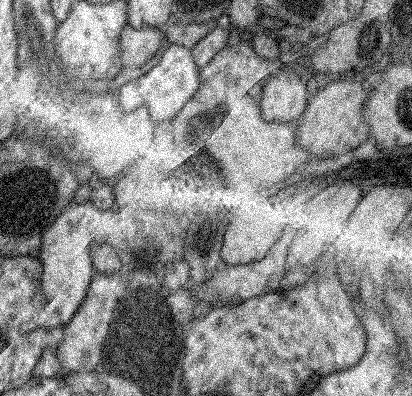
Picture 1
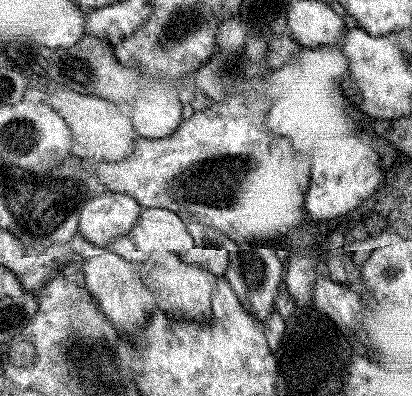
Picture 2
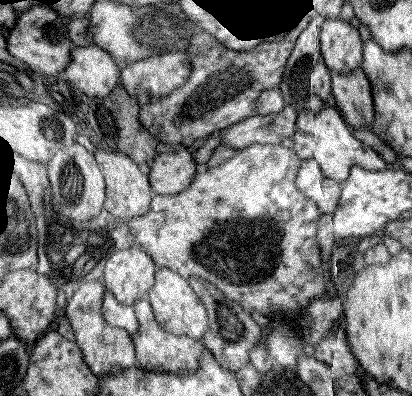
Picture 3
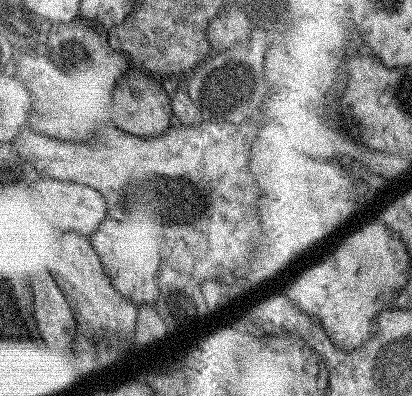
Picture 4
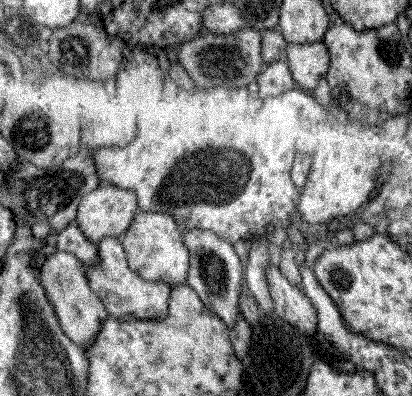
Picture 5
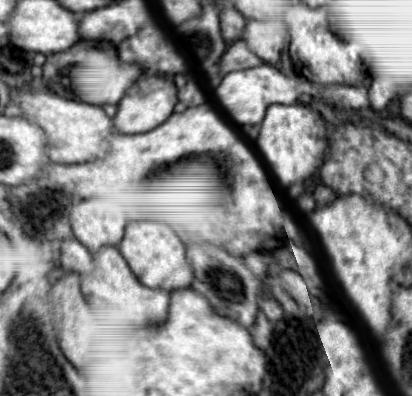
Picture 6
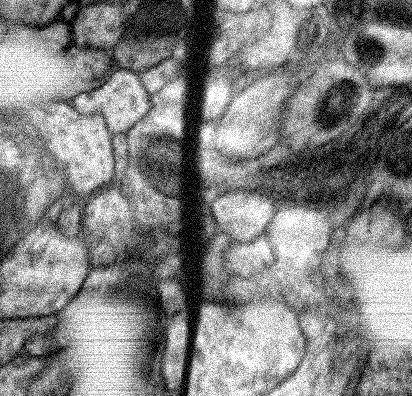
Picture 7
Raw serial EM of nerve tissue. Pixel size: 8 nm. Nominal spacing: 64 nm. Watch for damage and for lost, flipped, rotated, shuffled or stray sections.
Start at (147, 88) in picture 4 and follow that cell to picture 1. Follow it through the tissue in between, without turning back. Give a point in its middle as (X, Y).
(284, 100)

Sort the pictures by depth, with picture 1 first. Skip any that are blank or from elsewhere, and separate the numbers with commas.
1, 7, 3, 2, 5, 6, 4

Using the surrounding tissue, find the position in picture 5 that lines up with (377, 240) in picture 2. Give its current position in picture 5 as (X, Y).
(362, 249)

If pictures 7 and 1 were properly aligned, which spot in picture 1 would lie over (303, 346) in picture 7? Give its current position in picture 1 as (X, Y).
(361, 342)

